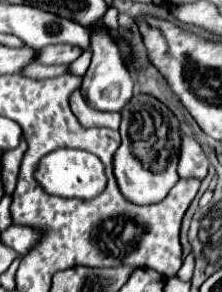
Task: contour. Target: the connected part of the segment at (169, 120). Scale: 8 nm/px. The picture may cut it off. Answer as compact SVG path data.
M135 92L121 110L121 146L113 156L113 174L121 194L135 204L161 202L177 184L177 162L181 146L181 122L155 96Z

